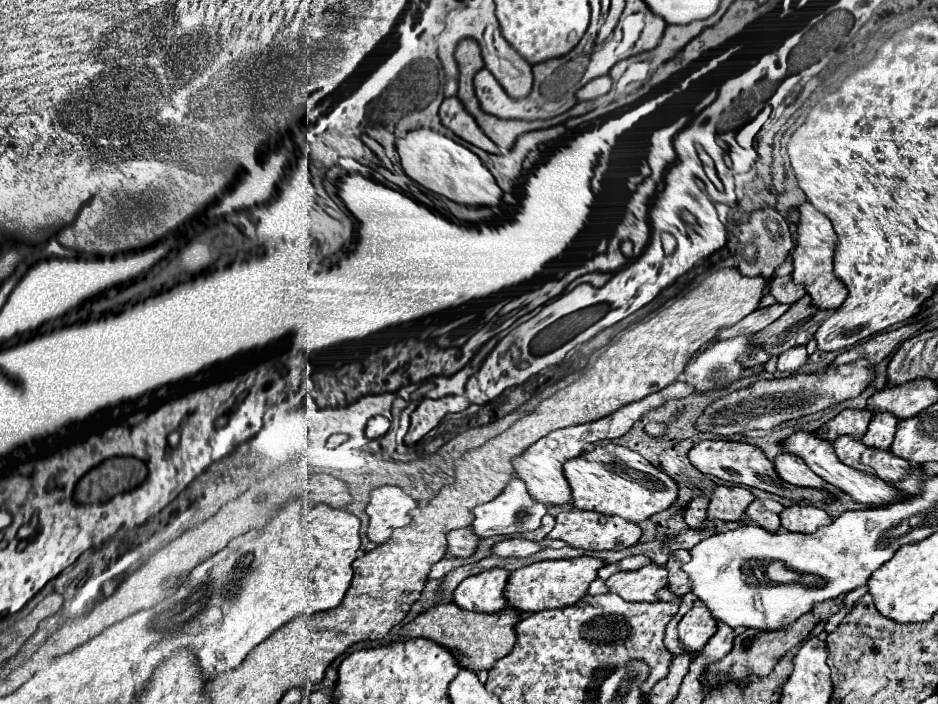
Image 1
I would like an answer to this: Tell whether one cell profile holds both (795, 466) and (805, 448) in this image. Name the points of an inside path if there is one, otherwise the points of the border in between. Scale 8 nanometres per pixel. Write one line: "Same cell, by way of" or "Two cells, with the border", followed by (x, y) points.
Two cells, with the border (784, 451), (800, 456), (810, 467), (810, 470), (820, 476), (820, 478), (823, 478), (828, 485)

